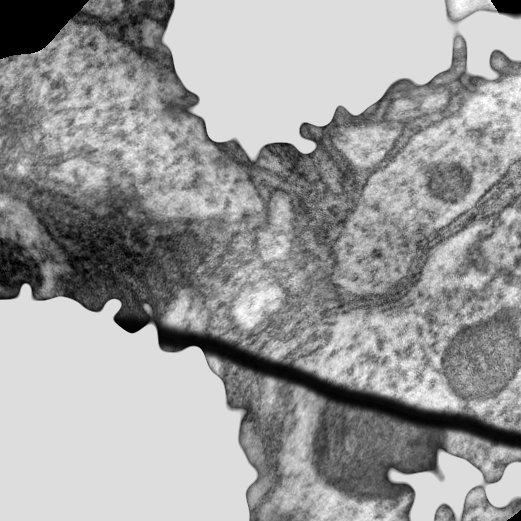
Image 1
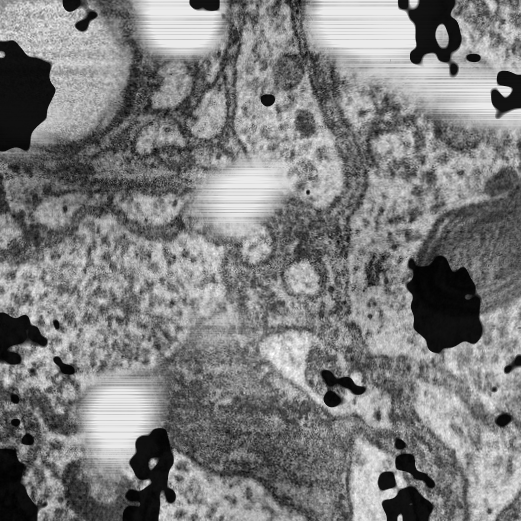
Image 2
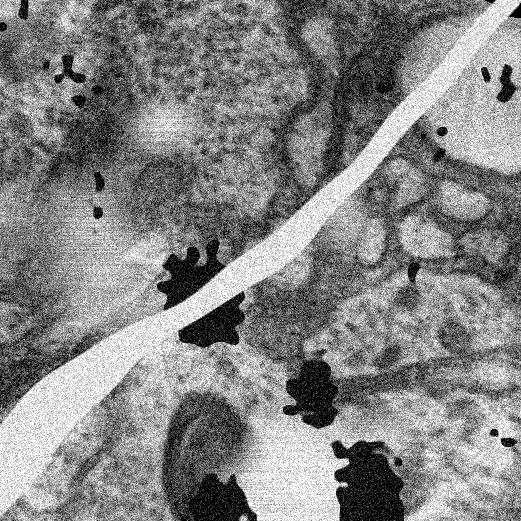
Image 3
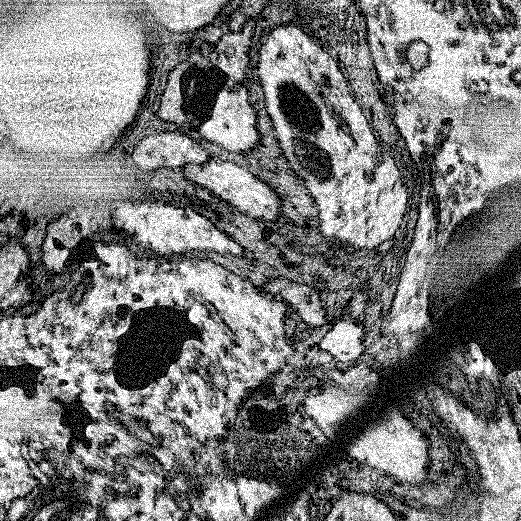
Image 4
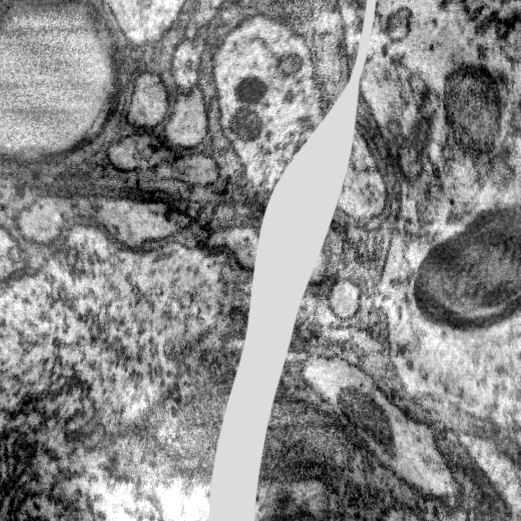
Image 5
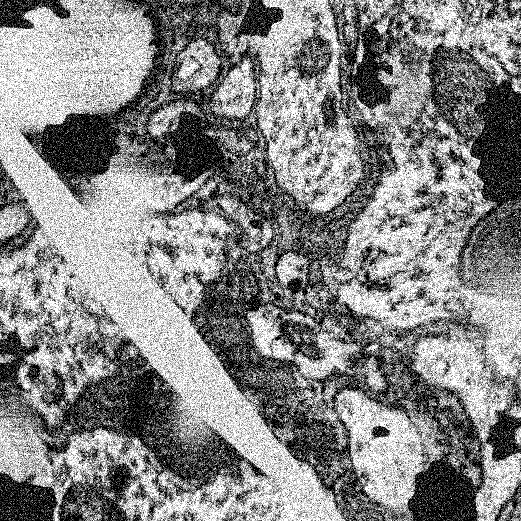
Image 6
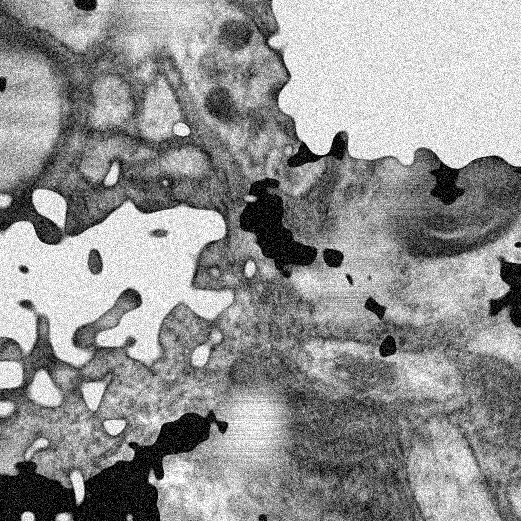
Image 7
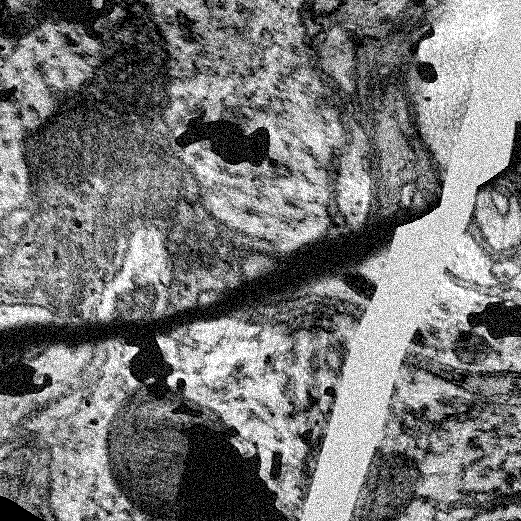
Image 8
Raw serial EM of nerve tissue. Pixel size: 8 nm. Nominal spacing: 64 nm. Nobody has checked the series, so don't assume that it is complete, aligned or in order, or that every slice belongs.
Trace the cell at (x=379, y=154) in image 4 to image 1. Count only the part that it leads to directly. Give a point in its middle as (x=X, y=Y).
(x=443, y=173)

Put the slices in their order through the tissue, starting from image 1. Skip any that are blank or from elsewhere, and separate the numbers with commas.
1, 6, 8, 2, 3, 7, 5, 4

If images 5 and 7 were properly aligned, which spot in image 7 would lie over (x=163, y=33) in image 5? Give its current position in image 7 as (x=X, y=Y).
(x=112, y=34)

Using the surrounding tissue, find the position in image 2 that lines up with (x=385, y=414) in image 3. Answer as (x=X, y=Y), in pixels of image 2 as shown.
(x=381, y=116)

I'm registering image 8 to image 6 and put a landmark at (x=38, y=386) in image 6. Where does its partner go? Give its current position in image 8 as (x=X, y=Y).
(x=202, y=18)

